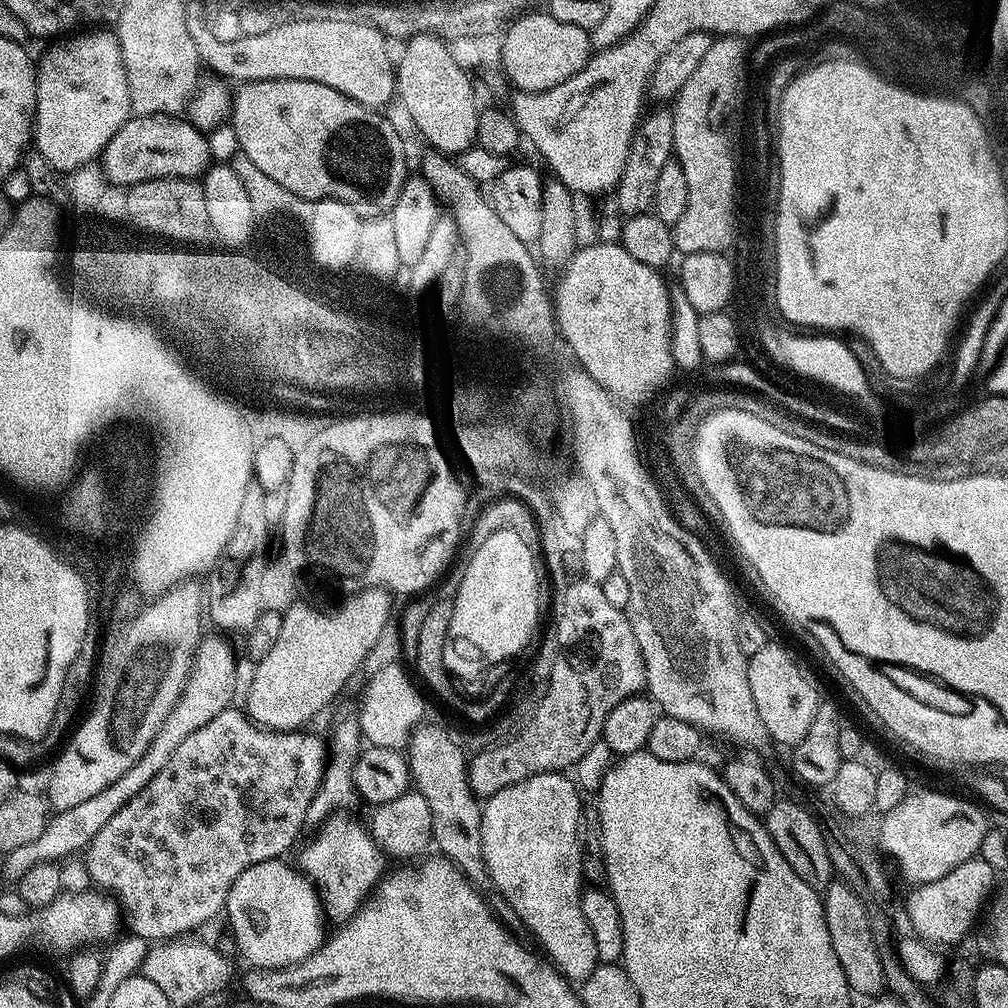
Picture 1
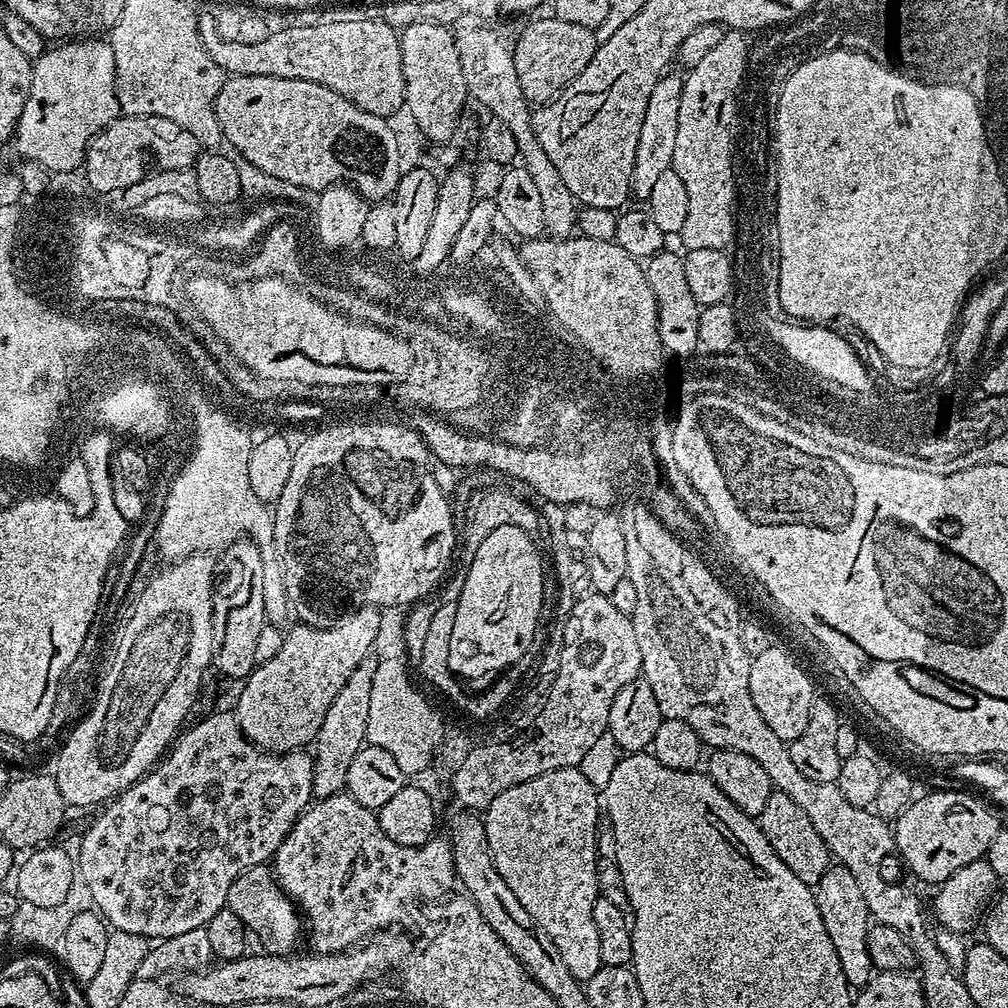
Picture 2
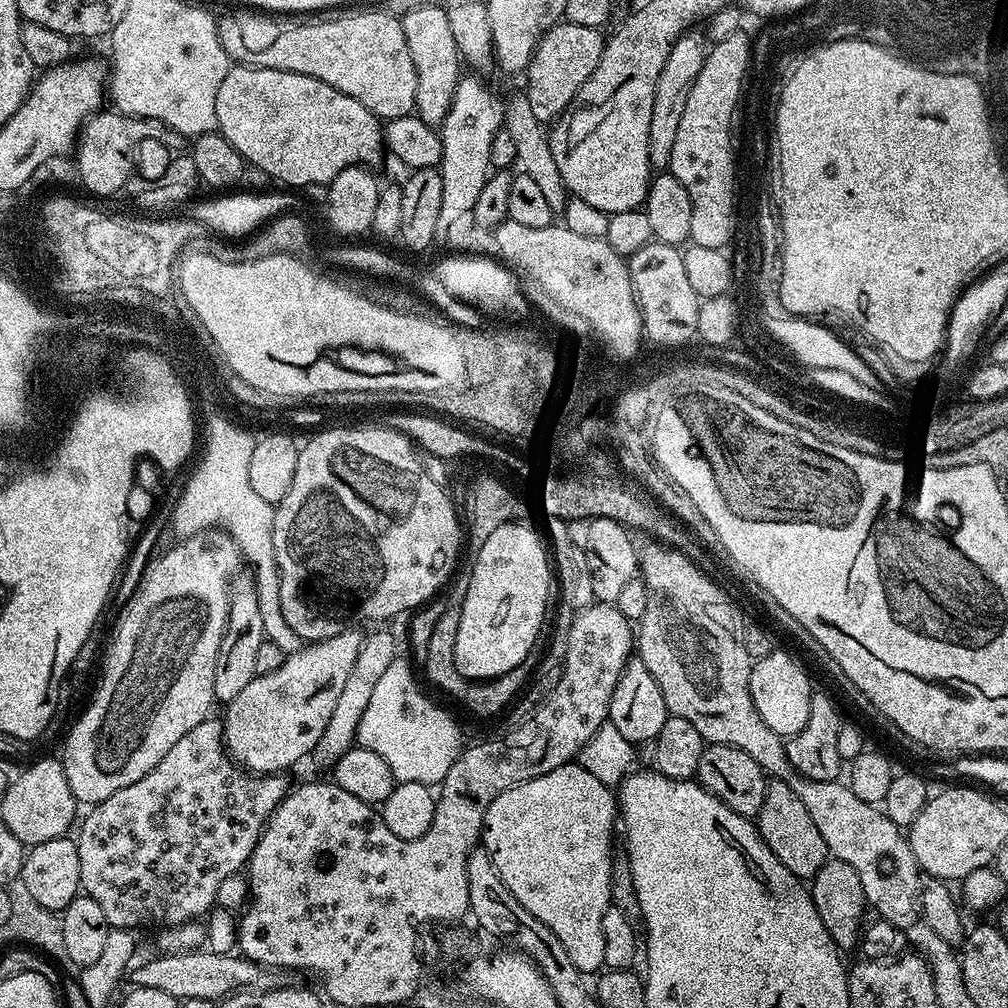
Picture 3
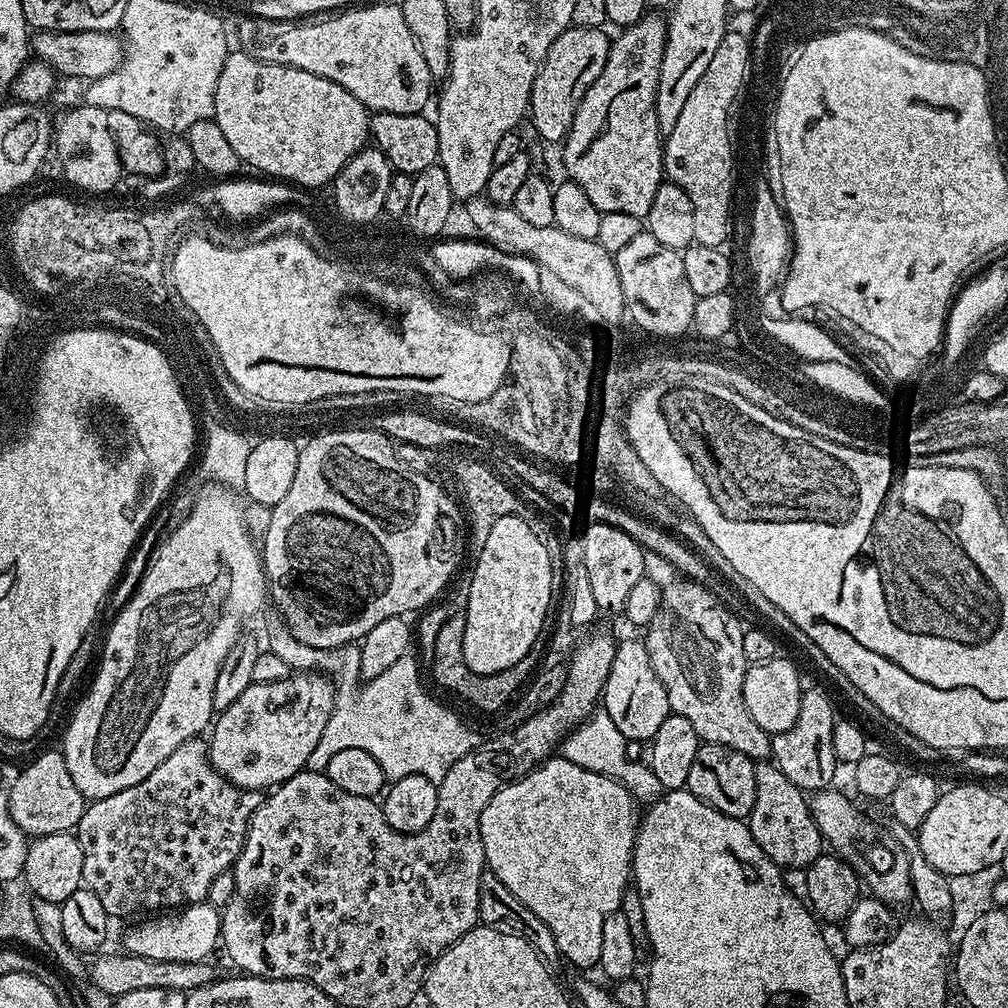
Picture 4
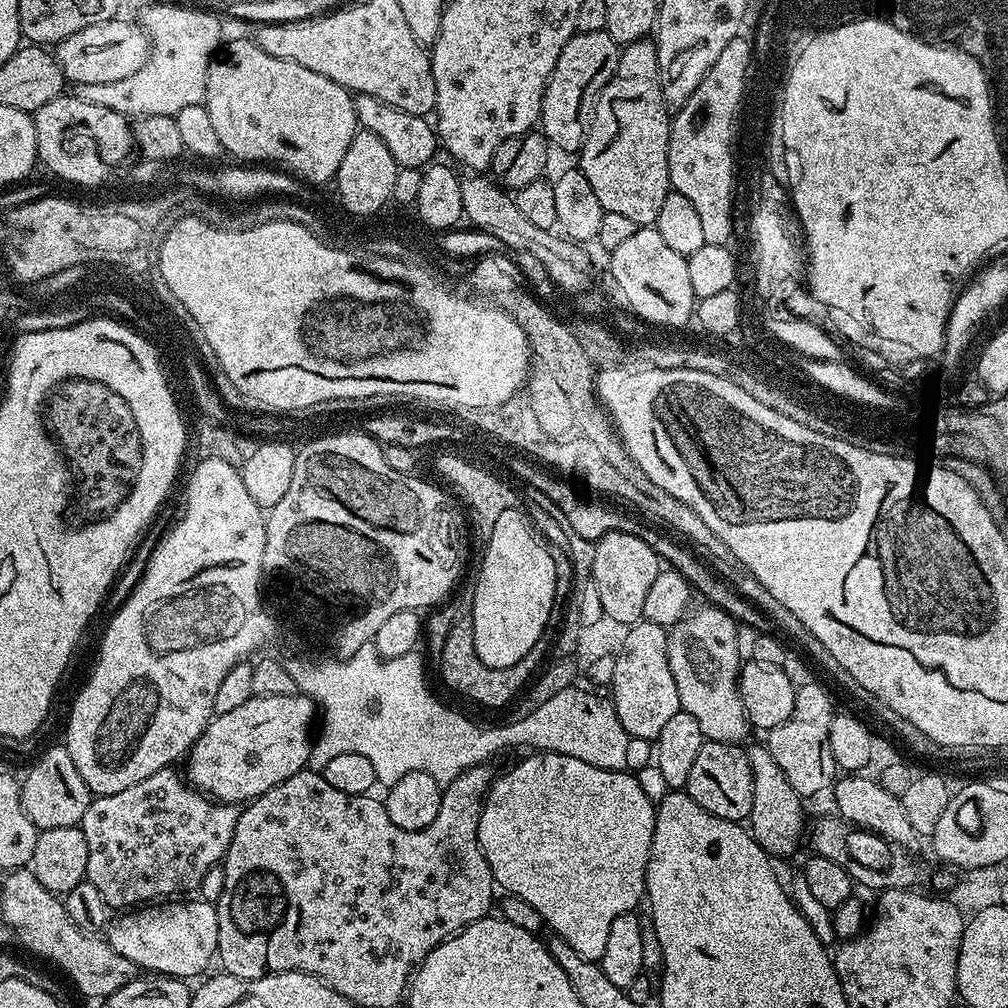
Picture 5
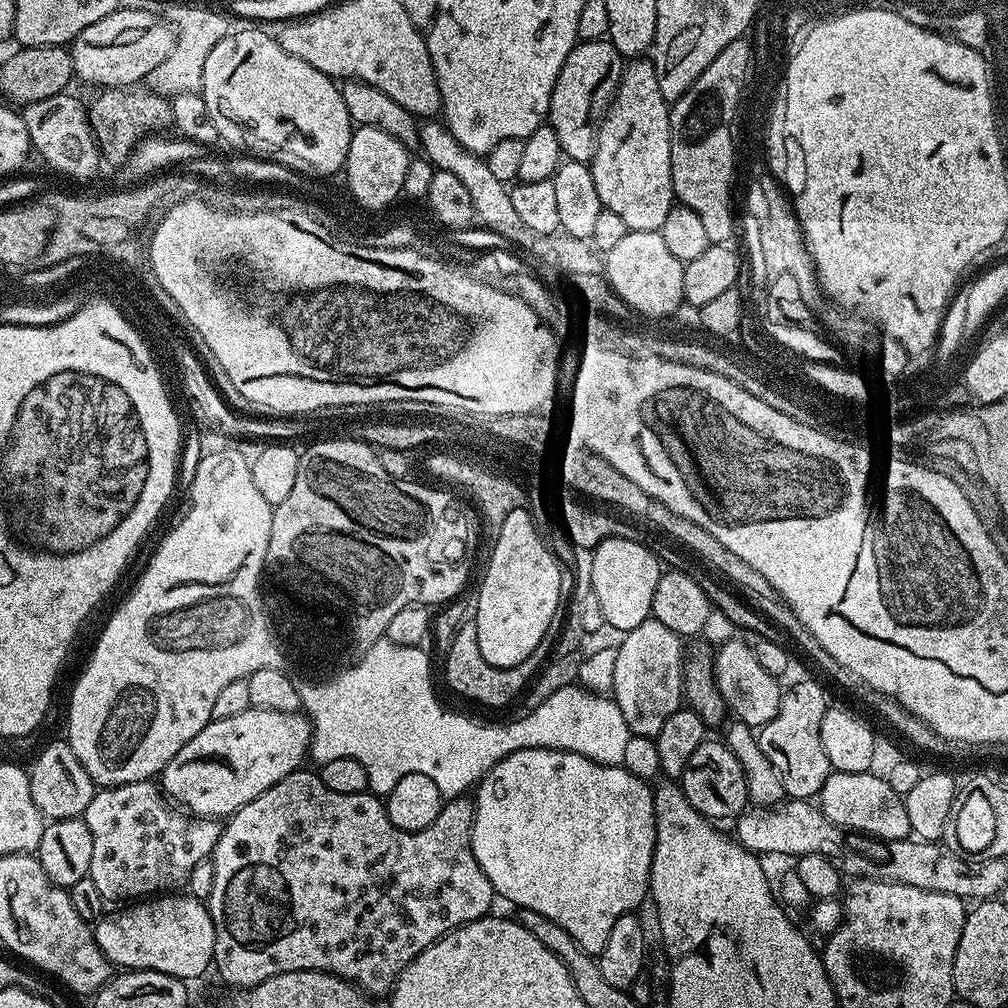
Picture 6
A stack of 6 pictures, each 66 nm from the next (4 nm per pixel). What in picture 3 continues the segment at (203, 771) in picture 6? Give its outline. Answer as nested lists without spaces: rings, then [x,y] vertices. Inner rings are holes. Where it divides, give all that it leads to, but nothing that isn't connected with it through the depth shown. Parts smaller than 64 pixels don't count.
[[[349,630],[334,638],[305,643],[296,652],[287,653],[278,670],[255,676],[250,686],[244,687],[242,694],[226,705],[222,715],[224,747],[241,768],[257,774],[284,774],[303,756],[311,757],[315,753],[318,738],[322,738],[322,730],[326,730],[330,714],[334,714],[334,706],[342,695],[342,686],[346,686],[346,678],[354,667],[354,658],[358,658],[362,639],[358,633]]]

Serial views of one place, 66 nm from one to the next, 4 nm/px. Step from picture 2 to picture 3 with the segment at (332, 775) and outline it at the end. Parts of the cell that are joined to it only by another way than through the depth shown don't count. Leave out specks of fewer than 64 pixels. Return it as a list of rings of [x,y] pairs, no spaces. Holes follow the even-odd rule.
[[[388,630],[383,632],[372,632],[365,635],[360,642],[358,658],[354,658],[354,667],[346,678],[346,686],[342,686],[342,695],[334,706],[334,714],[330,714],[330,722],[326,730],[322,730],[322,738],[318,738],[318,746],[314,753],[314,760],[317,760],[325,770],[331,769],[357,743],[359,734],[359,723],[362,722],[362,714],[366,714],[366,706],[370,706],[370,698],[374,693],[374,686],[378,686],[382,674],[390,662],[398,659],[398,645],[396,637]]]

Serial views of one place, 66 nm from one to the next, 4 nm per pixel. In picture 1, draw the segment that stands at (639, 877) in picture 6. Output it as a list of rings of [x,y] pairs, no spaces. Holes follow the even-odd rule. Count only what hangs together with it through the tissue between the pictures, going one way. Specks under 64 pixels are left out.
[[[543,772],[537,776],[526,778],[522,782],[514,782],[514,786],[506,786],[506,790],[498,790],[498,794],[487,797],[482,804],[482,854],[488,867],[488,879],[491,887],[496,887],[499,899],[510,902],[514,906],[514,914],[524,924],[525,929],[536,935],[538,943],[544,947],[543,955],[554,965],[557,972],[569,982],[582,982],[594,974],[598,958],[598,946],[594,946],[594,934],[590,934],[590,926],[586,922],[586,914],[582,914],[582,897],[586,891],[583,862],[585,850],[582,847],[582,823],[580,824],[580,796],[581,789],[575,779],[564,772]]]

